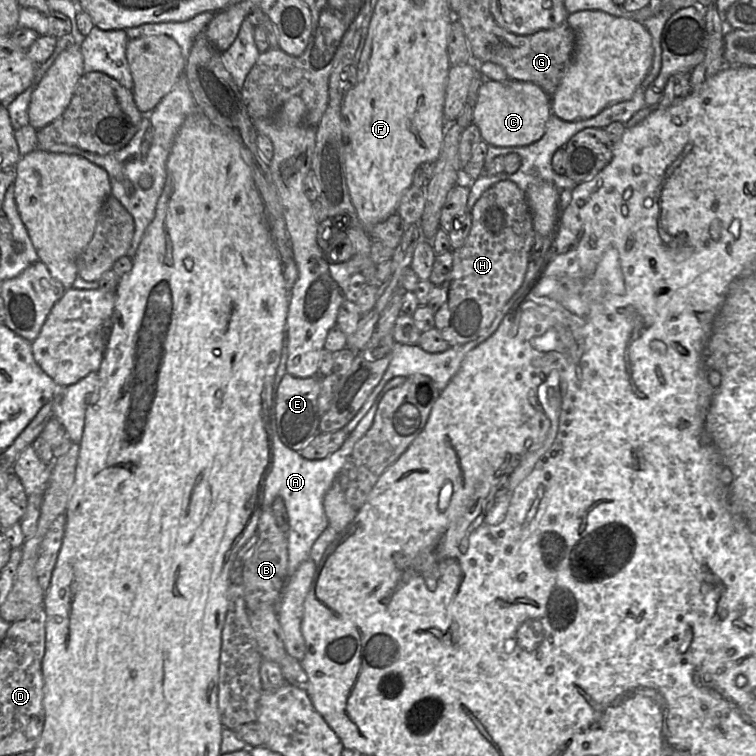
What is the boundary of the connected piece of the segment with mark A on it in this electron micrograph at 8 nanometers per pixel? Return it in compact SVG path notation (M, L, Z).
M274 431L274 436L270 436L271 465L264 483L262 511L271 508L276 498L284 501L288 515L288 576L292 575L303 561L310 559L314 542L329 526L323 507L324 496L358 440L359 437L346 439L331 455L320 460L308 460L298 451L286 446L277 431Z

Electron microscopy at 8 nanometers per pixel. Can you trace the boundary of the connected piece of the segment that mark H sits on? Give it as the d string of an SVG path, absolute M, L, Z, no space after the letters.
M500 181L485 190L470 213L472 226L469 235L460 248L452 250L452 269L441 285L447 292L447 299L434 316L434 328L450 346L477 339L491 325L498 311L517 293L524 281L536 237L526 192L512 181Z

